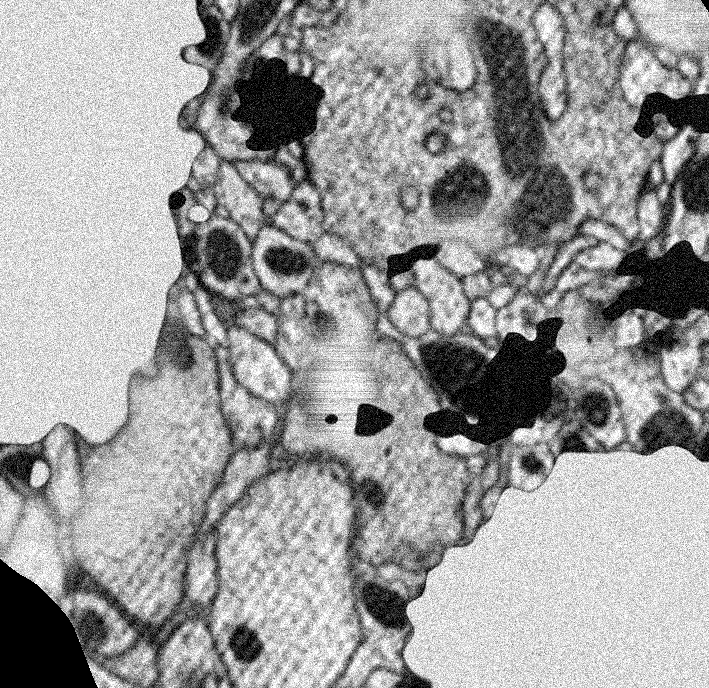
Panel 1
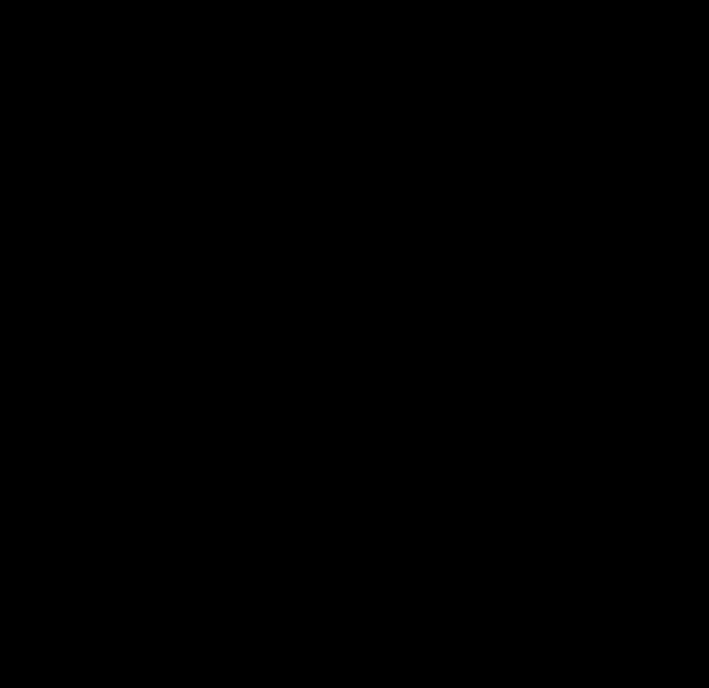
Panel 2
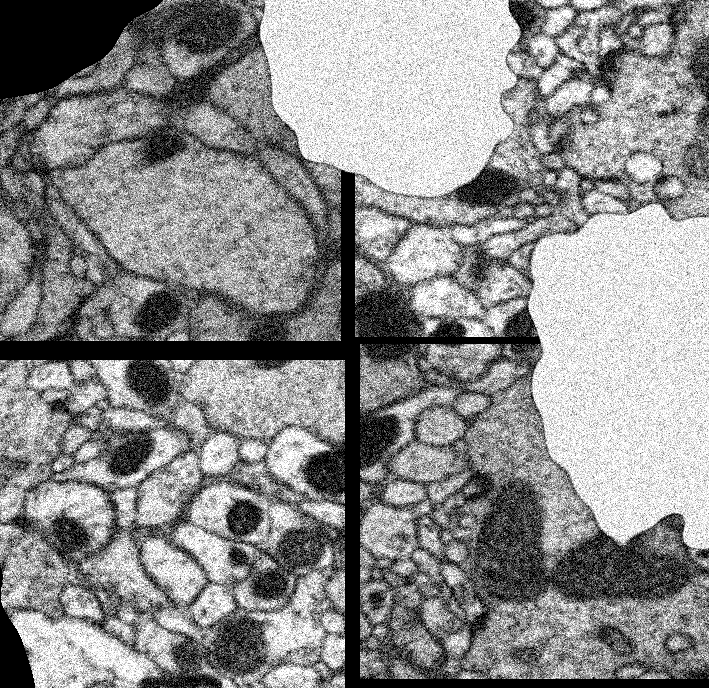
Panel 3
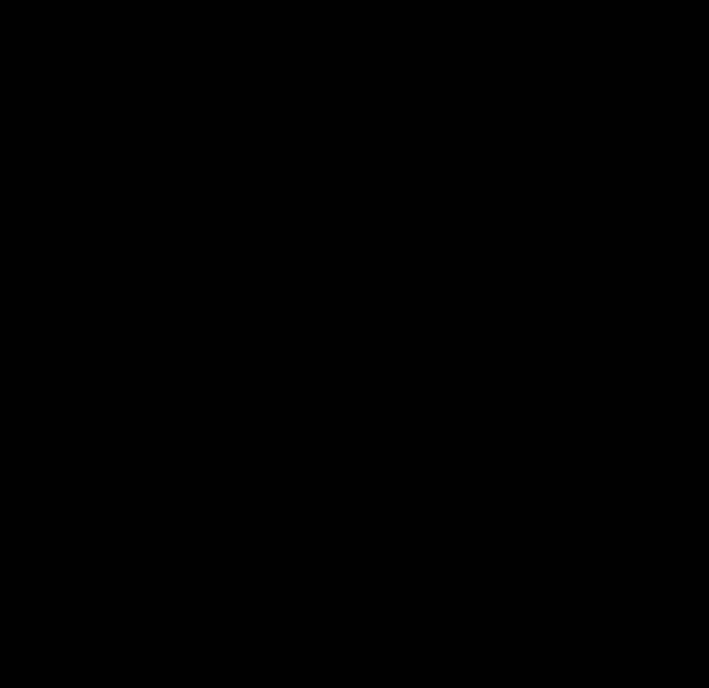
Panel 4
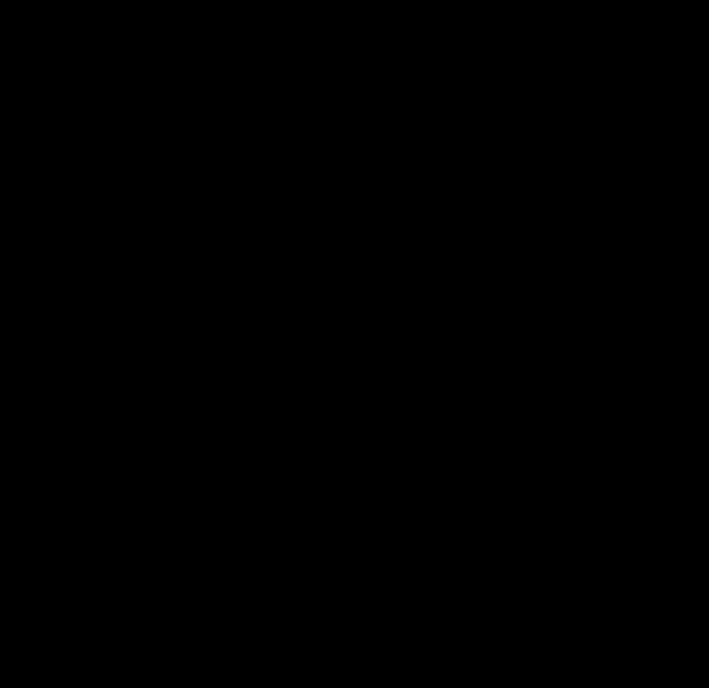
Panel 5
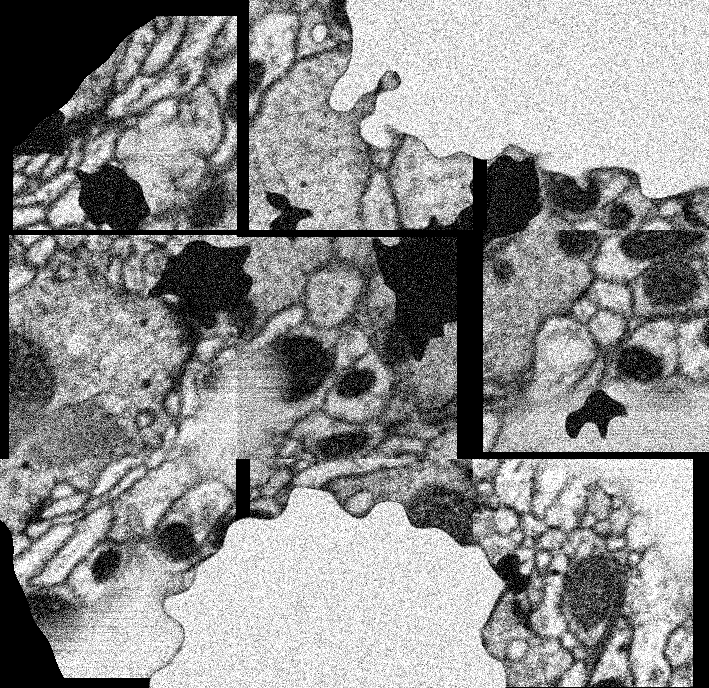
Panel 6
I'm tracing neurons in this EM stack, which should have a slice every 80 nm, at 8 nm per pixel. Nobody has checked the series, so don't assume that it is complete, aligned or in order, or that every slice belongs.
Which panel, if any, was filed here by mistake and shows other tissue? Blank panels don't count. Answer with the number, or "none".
none

